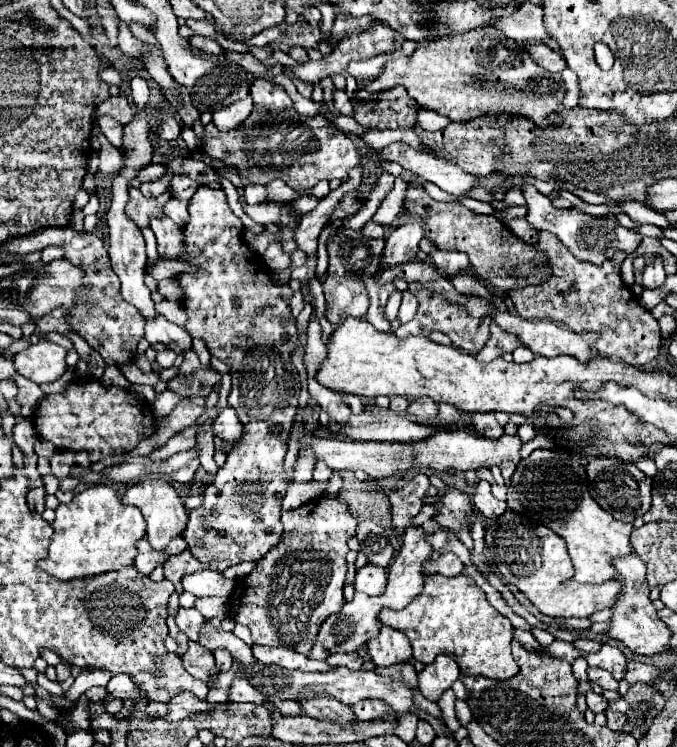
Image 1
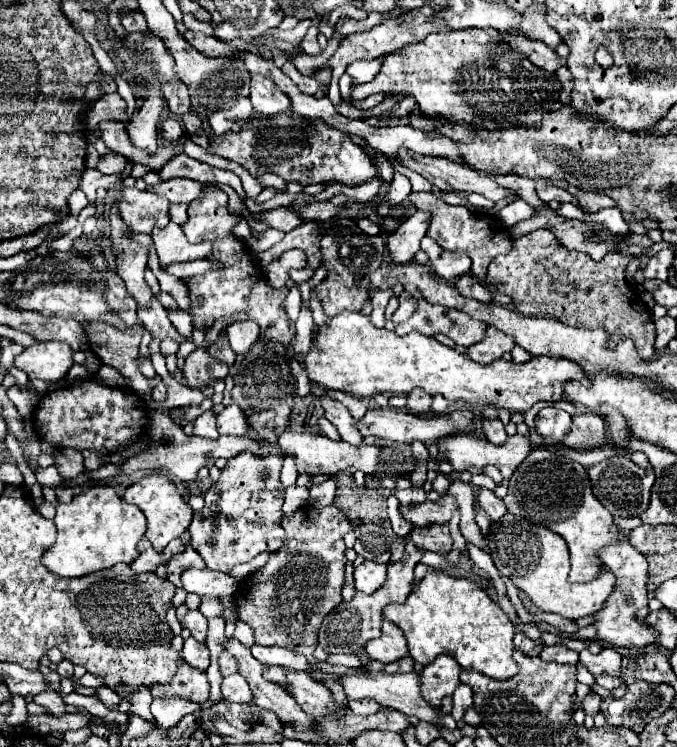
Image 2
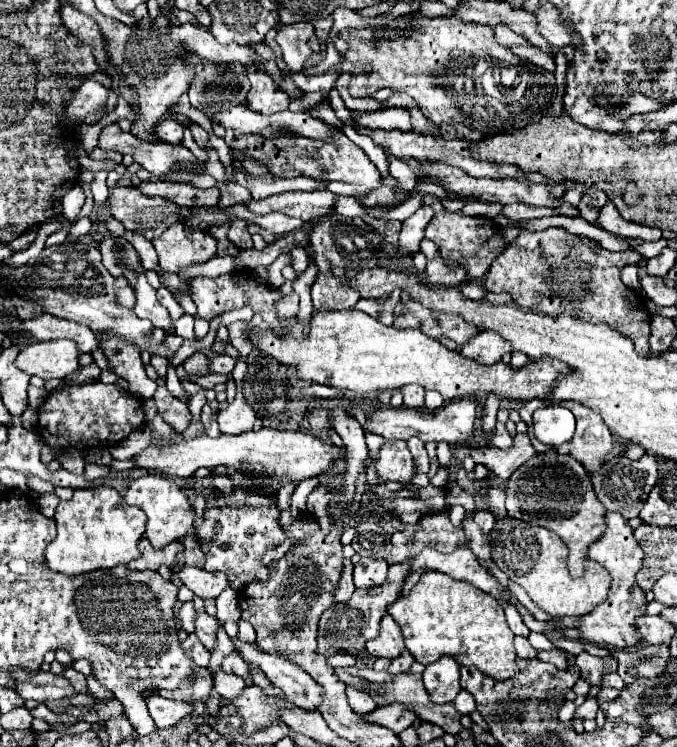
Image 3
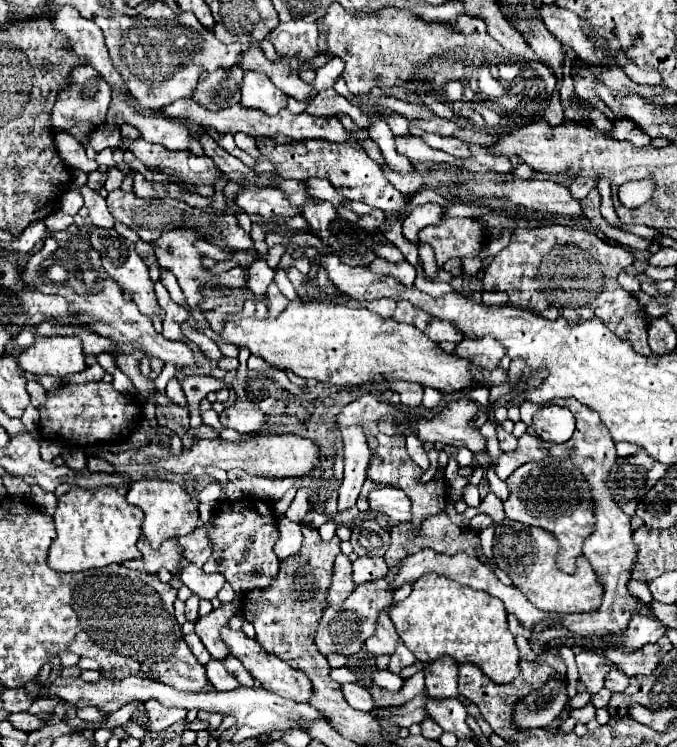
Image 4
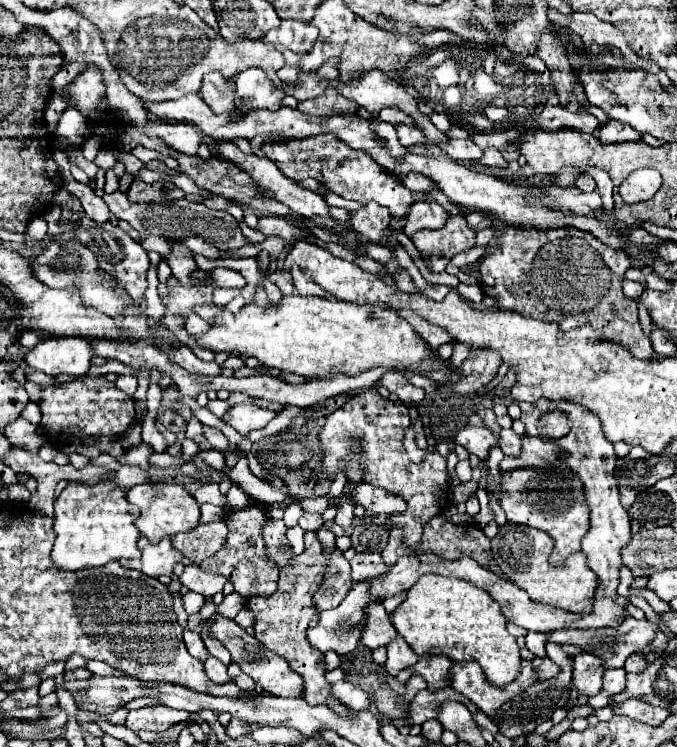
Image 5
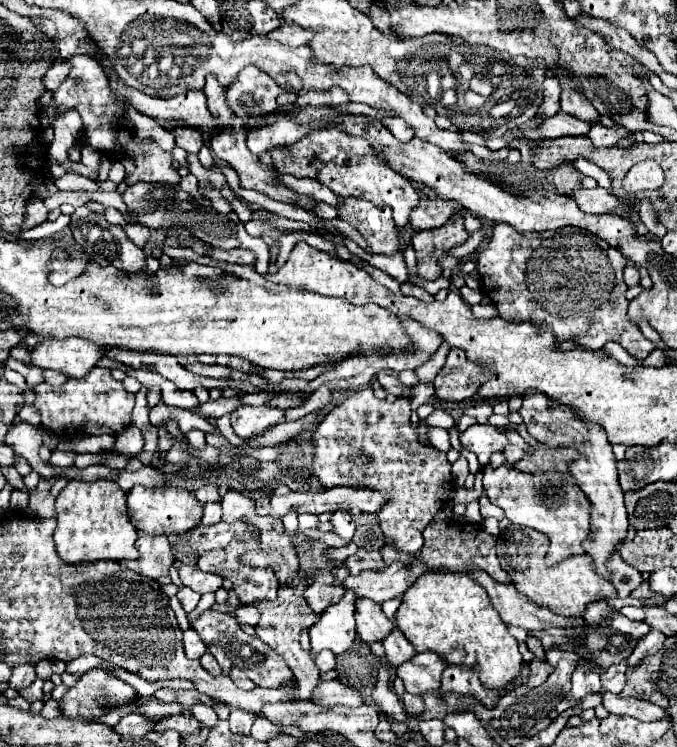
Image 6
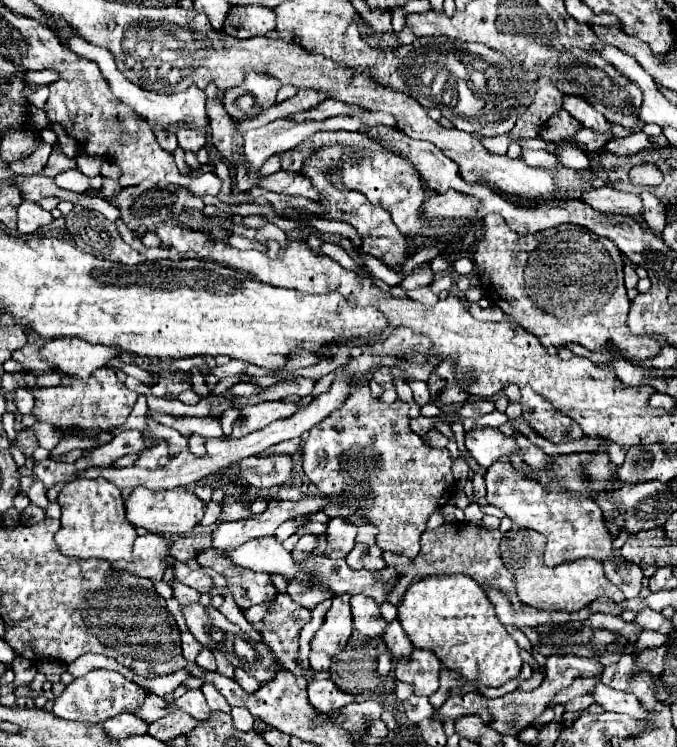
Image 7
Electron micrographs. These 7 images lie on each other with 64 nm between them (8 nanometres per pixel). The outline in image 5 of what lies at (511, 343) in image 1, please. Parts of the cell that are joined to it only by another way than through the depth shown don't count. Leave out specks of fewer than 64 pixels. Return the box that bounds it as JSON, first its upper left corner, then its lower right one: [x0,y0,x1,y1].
[442,344,502,396]

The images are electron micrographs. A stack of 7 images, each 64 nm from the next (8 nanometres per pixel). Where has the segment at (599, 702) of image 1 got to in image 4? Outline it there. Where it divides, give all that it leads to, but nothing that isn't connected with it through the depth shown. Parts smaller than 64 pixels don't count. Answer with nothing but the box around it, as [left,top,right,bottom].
[560,702,596,730]

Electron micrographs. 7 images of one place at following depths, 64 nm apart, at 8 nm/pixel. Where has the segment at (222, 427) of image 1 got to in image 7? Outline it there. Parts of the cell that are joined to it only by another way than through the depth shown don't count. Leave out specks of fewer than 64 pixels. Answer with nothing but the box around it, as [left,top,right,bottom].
[234,402,298,438]

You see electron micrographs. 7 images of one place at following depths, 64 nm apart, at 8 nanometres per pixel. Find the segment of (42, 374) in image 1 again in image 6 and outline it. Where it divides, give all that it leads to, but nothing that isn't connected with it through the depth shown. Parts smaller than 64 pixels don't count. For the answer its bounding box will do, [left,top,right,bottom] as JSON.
[30,340,104,378]

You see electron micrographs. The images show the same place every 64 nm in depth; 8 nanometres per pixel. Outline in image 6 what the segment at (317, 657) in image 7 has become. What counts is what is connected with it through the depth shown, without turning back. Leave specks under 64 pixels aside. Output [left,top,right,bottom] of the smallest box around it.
[316,650,336,672]

